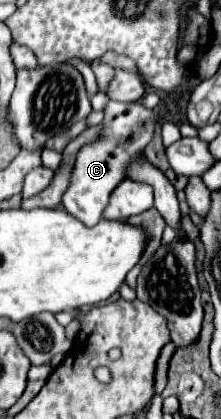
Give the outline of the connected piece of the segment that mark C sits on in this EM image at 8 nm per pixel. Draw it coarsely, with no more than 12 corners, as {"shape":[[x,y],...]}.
{"shape":[[110,101],[104,135],[76,157],[66,211],[92,227],[156,113]]}

